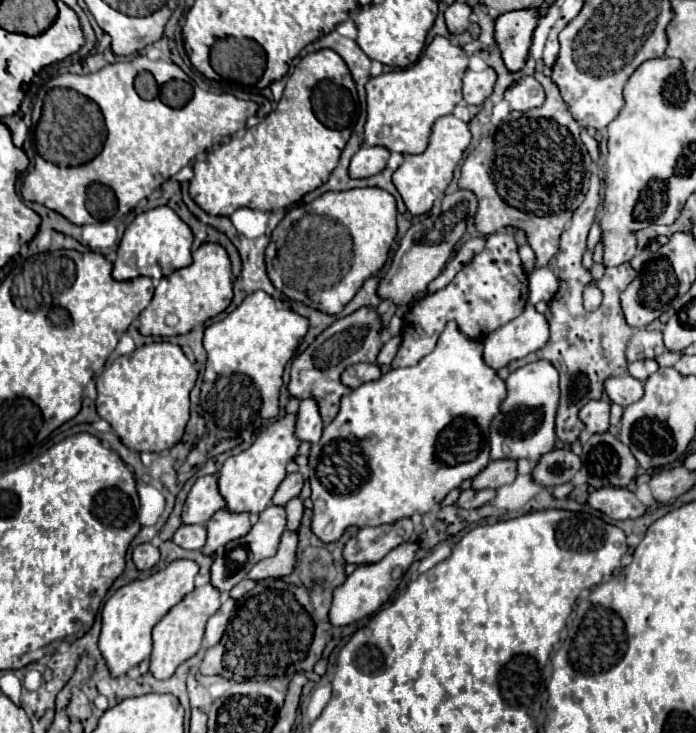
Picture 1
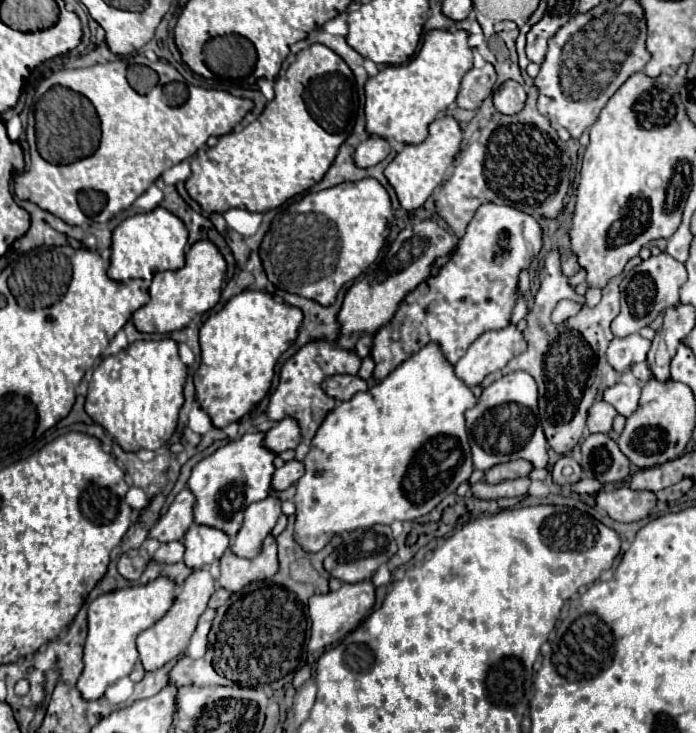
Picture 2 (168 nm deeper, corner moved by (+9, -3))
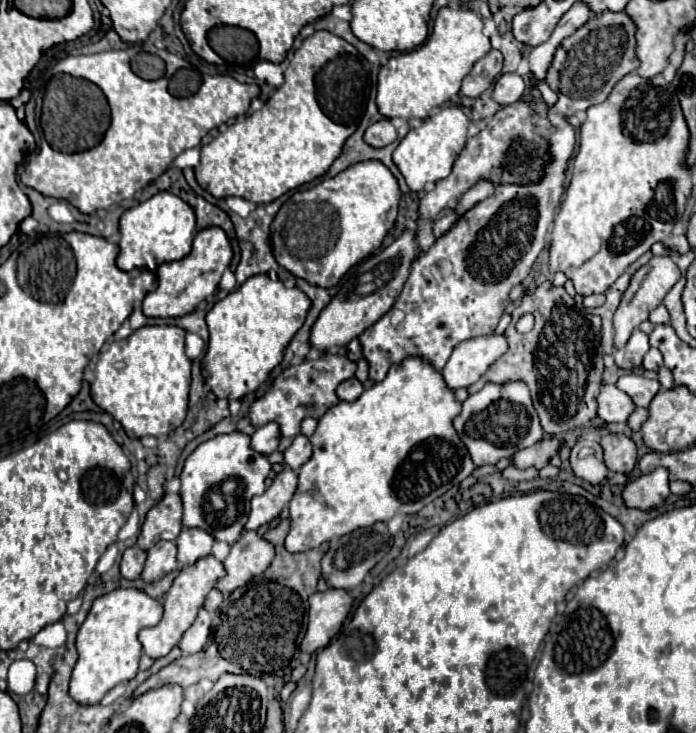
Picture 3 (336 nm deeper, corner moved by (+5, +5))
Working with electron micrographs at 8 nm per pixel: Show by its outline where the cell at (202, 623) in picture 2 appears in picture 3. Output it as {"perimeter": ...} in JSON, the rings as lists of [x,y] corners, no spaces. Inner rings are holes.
{"perimeter":[[[200,609],[196,621],[184,633],[184,637],[178,643],[178,647],[184,653],[198,653],[198,651],[202,651],[202,647],[206,645],[206,641],[210,637],[210,625],[212,625],[212,615],[206,609]]]}

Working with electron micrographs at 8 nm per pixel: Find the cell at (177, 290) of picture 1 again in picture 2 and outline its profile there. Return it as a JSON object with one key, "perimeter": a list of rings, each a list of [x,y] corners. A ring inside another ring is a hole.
{"perimeter":[[[196,241],[186,253],[186,265],[176,271],[156,273],[150,285],[150,301],[140,307],[132,321],[142,333],[170,333],[186,327],[196,315],[210,311],[222,291],[226,261],[212,241]]]}

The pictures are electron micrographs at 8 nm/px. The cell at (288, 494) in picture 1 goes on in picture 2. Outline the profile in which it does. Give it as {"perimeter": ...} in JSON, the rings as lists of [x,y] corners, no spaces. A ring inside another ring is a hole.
{"perimeter":[[[296,459],[286,461],[284,467],[276,469],[276,473],[274,473],[274,477],[272,477],[272,487],[274,487],[276,491],[288,489],[290,485],[294,485],[294,483],[302,477],[302,473],[304,473],[302,461],[296,461]]]}

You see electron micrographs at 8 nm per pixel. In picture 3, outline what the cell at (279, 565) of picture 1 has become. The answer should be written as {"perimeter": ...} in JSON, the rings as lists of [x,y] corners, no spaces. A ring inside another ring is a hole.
{"perimeter":[[[248,531],[234,545],[224,561],[226,577],[222,577],[216,587],[228,595],[234,589],[246,585],[252,577],[264,573],[274,559],[274,545],[266,541],[256,531]]]}

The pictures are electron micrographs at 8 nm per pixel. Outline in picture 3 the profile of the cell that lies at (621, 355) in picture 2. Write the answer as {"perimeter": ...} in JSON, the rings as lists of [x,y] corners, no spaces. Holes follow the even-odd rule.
{"perimeter":[[[634,329],[632,337],[628,339],[628,343],[622,349],[616,349],[612,353],[612,357],[614,357],[618,367],[632,371],[632,369],[642,365],[642,357],[646,355],[648,349],[650,349],[648,335],[644,331],[640,331],[640,329]]]}

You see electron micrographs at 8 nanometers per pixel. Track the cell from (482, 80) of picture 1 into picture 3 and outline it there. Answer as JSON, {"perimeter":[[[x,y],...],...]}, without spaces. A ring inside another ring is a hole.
{"perimeter":[[[490,51],[488,55],[484,55],[468,73],[468,77],[462,81],[462,89],[460,93],[464,97],[476,99],[480,97],[500,75],[502,71],[502,53],[500,51]]]}

